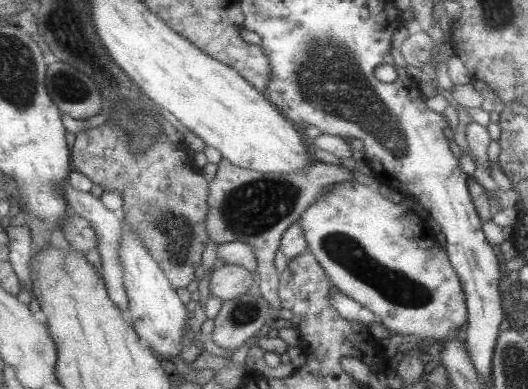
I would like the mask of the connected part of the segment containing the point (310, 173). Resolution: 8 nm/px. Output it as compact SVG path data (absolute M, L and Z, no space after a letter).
M222 158L217 163L215 177L209 181L209 213L206 219L209 241L219 244L243 241L253 249L259 277L258 293L269 303L274 319L281 307L278 297L279 272L273 266L273 257L282 233L291 223L298 221L301 212L315 201L323 187L351 180L351 164L340 167L315 161L297 174L262 174L234 167Z

